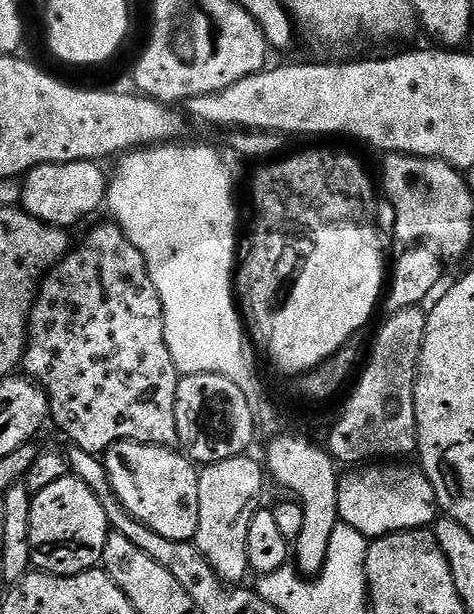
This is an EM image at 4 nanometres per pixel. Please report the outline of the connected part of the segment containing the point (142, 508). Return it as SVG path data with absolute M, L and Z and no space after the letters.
M120 441L105 450L103 460L115 495L123 503L126 511L135 519L139 519L139 523L147 523L151 531L159 531L163 539L193 541L196 538L199 527L199 483L197 482L199 469L184 452L164 445Z

